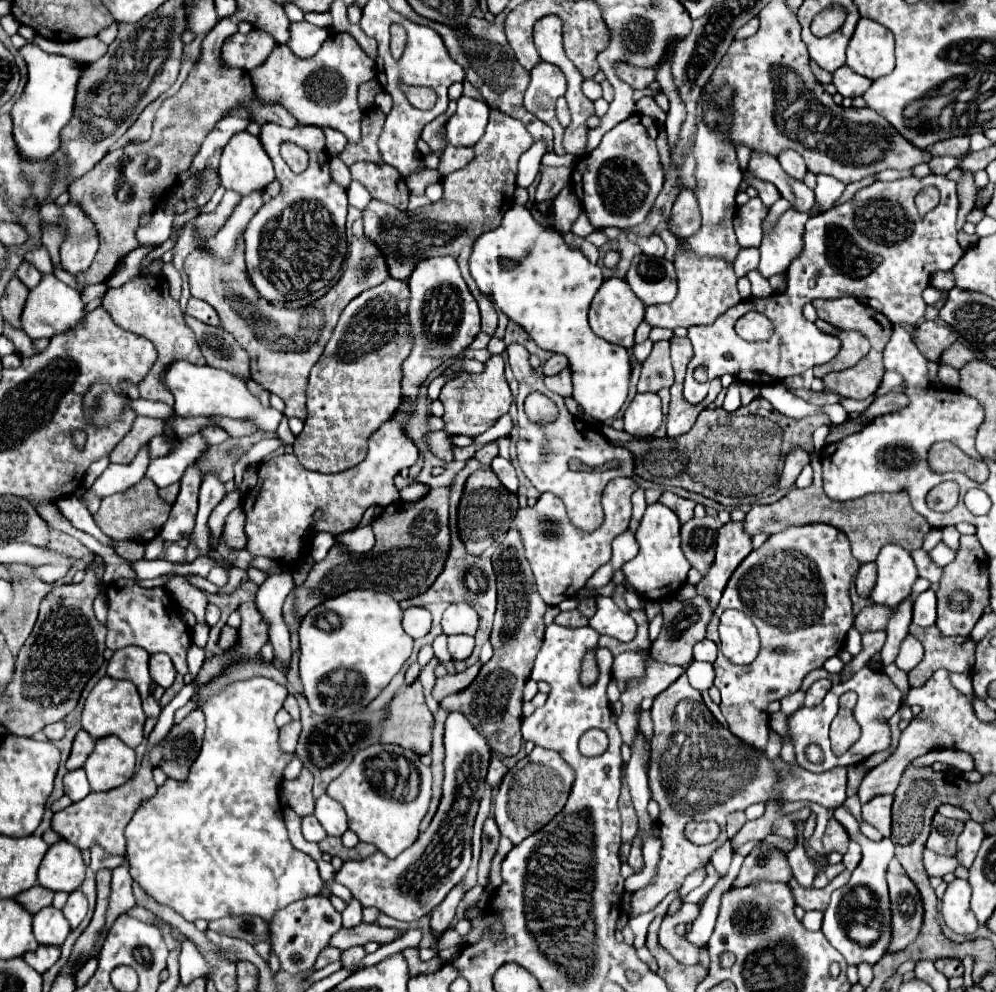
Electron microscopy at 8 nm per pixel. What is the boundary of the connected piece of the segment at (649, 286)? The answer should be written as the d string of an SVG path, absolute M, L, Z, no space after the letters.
M638 254L626 274L632 292L646 304L666 304L676 298L676 272L670 260Z

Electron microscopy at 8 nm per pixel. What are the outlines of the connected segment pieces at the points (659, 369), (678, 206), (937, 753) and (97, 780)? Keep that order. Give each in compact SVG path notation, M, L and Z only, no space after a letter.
M656 342L652 354L642 364L642 374L638 382L638 392L658 392L660 388L670 388L674 382L674 372L670 364L670 344Z
M684 188L678 194L668 224L670 224L670 232L678 238L688 238L700 230L702 216L700 216L698 200L696 200L692 188Z
M934 750L926 756L920 756L916 760L912 760L908 766L928 766L932 762L946 762L954 768L958 768L960 772L968 772L974 770L974 762L970 760L970 756L966 752L958 752L958 750Z
M104 736L96 740L94 752L88 756L84 770L94 792L112 790L128 782L134 774L136 754L118 736Z

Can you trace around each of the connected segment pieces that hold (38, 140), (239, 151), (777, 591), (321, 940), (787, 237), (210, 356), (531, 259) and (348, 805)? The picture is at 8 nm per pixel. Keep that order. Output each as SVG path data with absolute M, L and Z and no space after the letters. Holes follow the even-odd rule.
M20 26L18 34L28 42L18 50L28 66L28 84L22 96L12 106L10 114L14 122L14 142L16 142L18 154L22 156L22 160L30 160L32 164L36 164L36 162L44 162L46 156L52 156L58 150L58 144L60 144L58 134L66 126L66 120L70 120L72 116L80 64L66 56L48 54L42 48L38 48L33 43L36 32L29 26Z
M238 132L222 150L218 176L220 186L244 198L252 192L262 192L274 180L274 168L260 140L248 132Z
M806 524L806 526L792 526L778 536L770 536L758 550L752 550L746 560L736 568L734 576L730 576L720 604L714 610L714 618L708 624L706 638L718 640L718 618L720 612L726 608L736 608L746 612L754 626L760 632L760 652L756 660L748 666L736 666L728 658L718 656L714 662L714 686L722 692L720 710L728 722L728 728L734 736L738 736L748 746L764 752L768 744L768 704L772 700L780 700L792 692L796 692L810 670L822 668L824 660L834 656L840 648L844 648L846 632L854 624L852 600L850 600L850 584L860 568L860 562L850 552L850 540L844 532L828 524Z
M324 896L302 898L278 910L270 924L270 938L272 938L272 948L280 958L282 970L290 974L298 974L312 968L320 950L328 946L330 936L338 932L338 928L342 928L342 916L340 912L334 910L330 900L326 900Z
M788 210L778 220L774 232L762 238L758 270L764 278L786 272L790 260L798 256L802 250L802 228L808 218L810 212Z
M184 314L184 320L196 334L196 340L208 366L222 368L232 374L250 376L250 358L246 350L238 346L230 332L220 326L206 326L188 314Z
M514 204L506 214L502 224L494 232L486 232L480 236L480 240L474 244L474 252L470 256L470 272L476 280L480 292L488 294L494 304L518 326L522 326L528 336L544 350L564 354L570 360L572 370L572 382L574 382L574 398L584 408L586 414L594 416L596 420L604 422L610 420L624 404L628 396L628 380L630 380L630 354L626 348L610 344L596 336L588 324L588 308L602 286L602 270L598 264L588 262L588 258L580 250L570 250L562 236L554 228L540 226L530 210L526 206ZM498 258L514 258L518 262L516 268L504 270L498 264Z
M370 748L360 750L354 760L346 766L346 770L330 782L328 786L328 796L338 800L346 814L348 814L348 828L356 832L356 836L362 842L374 844L380 852L384 852L388 858L396 858L400 852L404 852L416 838L418 838L418 826L420 820L424 818L428 804L430 804L430 784L432 784L432 774L428 766L418 764L418 774L420 774L420 786L418 786L418 796L410 802L396 800L388 796L378 794L372 784L368 782L364 774L364 760L370 758Z

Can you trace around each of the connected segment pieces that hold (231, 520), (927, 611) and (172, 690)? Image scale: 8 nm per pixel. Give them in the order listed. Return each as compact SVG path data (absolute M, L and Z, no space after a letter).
M234 508L224 524L224 538L230 548L244 548L246 546L246 534L244 534L244 520L246 514L242 508Z
M926 590L914 598L912 622L918 626L932 626L936 622L936 594L934 594L934 590Z
M176 674L176 680L174 680L174 684L164 692L164 696L160 698L160 706L166 706L180 690L182 690L182 686L184 686L184 680L182 680L182 676L180 674Z

